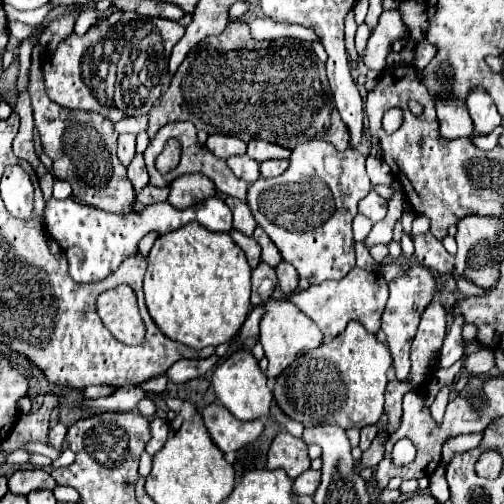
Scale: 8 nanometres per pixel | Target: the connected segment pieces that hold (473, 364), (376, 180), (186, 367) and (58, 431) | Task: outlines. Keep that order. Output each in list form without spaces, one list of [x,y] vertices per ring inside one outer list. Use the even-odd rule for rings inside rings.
[[[481,348],[473,354],[467,356],[465,360],[465,372],[471,374],[471,376],[479,376],[479,374],[489,374],[495,370],[495,354],[493,350],[487,350],[487,348]]]
[[[373,156],[367,158],[367,174],[371,178],[371,184],[389,184],[393,180],[391,168],[387,166],[387,162]]]
[[[209,356],[205,360],[179,360],[175,362],[169,370],[167,370],[167,378],[175,384],[181,384],[181,382],[187,382],[191,378],[197,378],[201,374],[205,374],[211,366],[217,364],[217,356]]]
[[[58,423],[53,428],[50,428],[47,445],[55,449],[60,449],[65,439],[66,432],[67,426],[62,423]]]

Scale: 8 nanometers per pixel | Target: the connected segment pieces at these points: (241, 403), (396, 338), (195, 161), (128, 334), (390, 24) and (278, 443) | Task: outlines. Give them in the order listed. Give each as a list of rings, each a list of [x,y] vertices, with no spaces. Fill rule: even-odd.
[[[237,350],[229,358],[225,358],[213,372],[213,390],[223,406],[239,420],[255,420],[269,412],[271,406],[271,390],[267,386],[267,376],[261,372],[259,362],[253,358],[249,350]]]
[[[413,266],[403,278],[391,280],[389,282],[389,300],[387,300],[387,308],[383,312],[383,332],[387,336],[387,346],[393,354],[393,368],[395,368],[395,376],[397,378],[407,378],[409,376],[409,342],[413,342],[415,330],[419,326],[419,318],[423,314],[423,310],[427,308],[427,304],[433,300],[435,294],[435,276],[431,274],[431,270],[427,266]]]
[[[171,122],[171,124],[165,124],[165,126],[157,132],[157,136],[151,140],[151,144],[147,146],[147,150],[145,150],[143,158],[145,158],[147,172],[149,172],[149,184],[153,184],[153,186],[163,188],[163,186],[171,184],[171,180],[173,180],[173,178],[177,178],[179,174],[201,172],[201,174],[209,176],[209,178],[215,182],[215,186],[217,186],[217,190],[219,190],[221,194],[225,194],[225,196],[235,196],[235,198],[239,198],[239,200],[247,202],[247,188],[249,188],[249,186],[247,186],[247,182],[243,182],[243,180],[235,178],[235,176],[233,176],[233,172],[227,168],[225,160],[215,158],[215,156],[213,156],[213,154],[211,154],[203,144],[199,146],[197,130],[195,130],[195,126],[191,126],[191,122]],[[169,138],[177,138],[177,140],[181,142],[181,162],[179,162],[179,166],[177,166],[175,170],[167,172],[167,174],[163,176],[163,174],[159,174],[159,172],[157,172],[157,168],[155,168],[155,158],[161,154],[163,146],[165,146],[165,140],[169,140]]]
[[[123,284],[103,292],[97,298],[97,312],[119,342],[131,346],[143,342],[143,318],[139,318],[137,298],[131,286]]]
[[[387,10],[381,14],[377,28],[371,32],[365,52],[359,56],[359,60],[375,72],[385,70],[387,54],[391,52],[391,46],[397,38],[401,38],[407,32],[407,26],[403,24],[397,10]]]
[[[279,432],[267,452],[267,468],[283,468],[289,478],[297,478],[309,468],[311,460],[307,454],[307,444],[289,432]]]

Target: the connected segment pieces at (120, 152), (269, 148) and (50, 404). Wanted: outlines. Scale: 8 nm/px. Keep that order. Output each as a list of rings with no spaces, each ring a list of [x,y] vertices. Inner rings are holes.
[[[121,134],[119,136],[119,148],[117,148],[117,158],[123,166],[131,162],[135,156],[135,134]]]
[[[253,140],[253,142],[247,144],[247,156],[253,158],[253,160],[257,160],[257,162],[271,160],[271,158],[283,158],[283,160],[289,160],[291,150],[281,148],[281,146],[277,146],[277,144],[271,144],[271,142]]]
[[[45,394],[43,406],[31,414],[25,414],[19,424],[13,426],[13,432],[1,442],[5,450],[17,450],[23,446],[23,442],[37,440],[45,442],[47,440],[47,410],[53,410],[57,406],[57,396]]]

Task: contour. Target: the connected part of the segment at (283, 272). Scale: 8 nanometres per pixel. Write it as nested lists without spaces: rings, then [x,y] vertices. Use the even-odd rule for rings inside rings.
[[[281,262],[277,268],[277,280],[279,280],[279,290],[287,296],[297,288],[299,274],[295,274],[295,268],[289,262]]]

